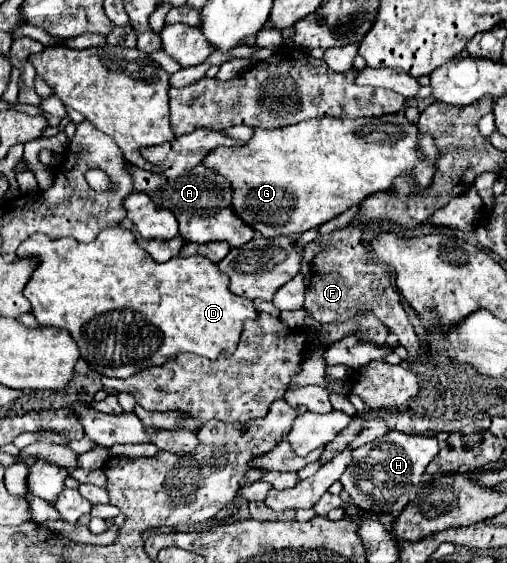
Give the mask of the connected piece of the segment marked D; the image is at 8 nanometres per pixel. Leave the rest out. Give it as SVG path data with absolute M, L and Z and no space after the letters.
M120 226L104 228L96 240L88 244L74 238L52 240L46 234L34 234L20 244L18 256L38 260L32 278L24 288L24 296L30 300L38 324L68 330L78 344L80 356L102 376L130 378L144 368L164 366L168 358L182 352L198 356L218 356L222 350L234 352L244 320L258 316L252 300L232 294L228 290L228 276L224 276L208 258L198 254L188 258L176 256L158 264L136 244L136 240L132 240L132 232Z

